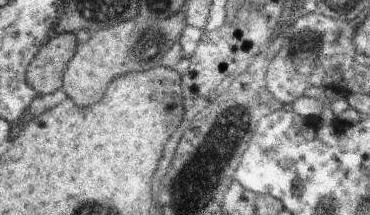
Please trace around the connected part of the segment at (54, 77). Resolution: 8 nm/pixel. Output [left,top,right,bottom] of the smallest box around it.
[26,33,78,95]

